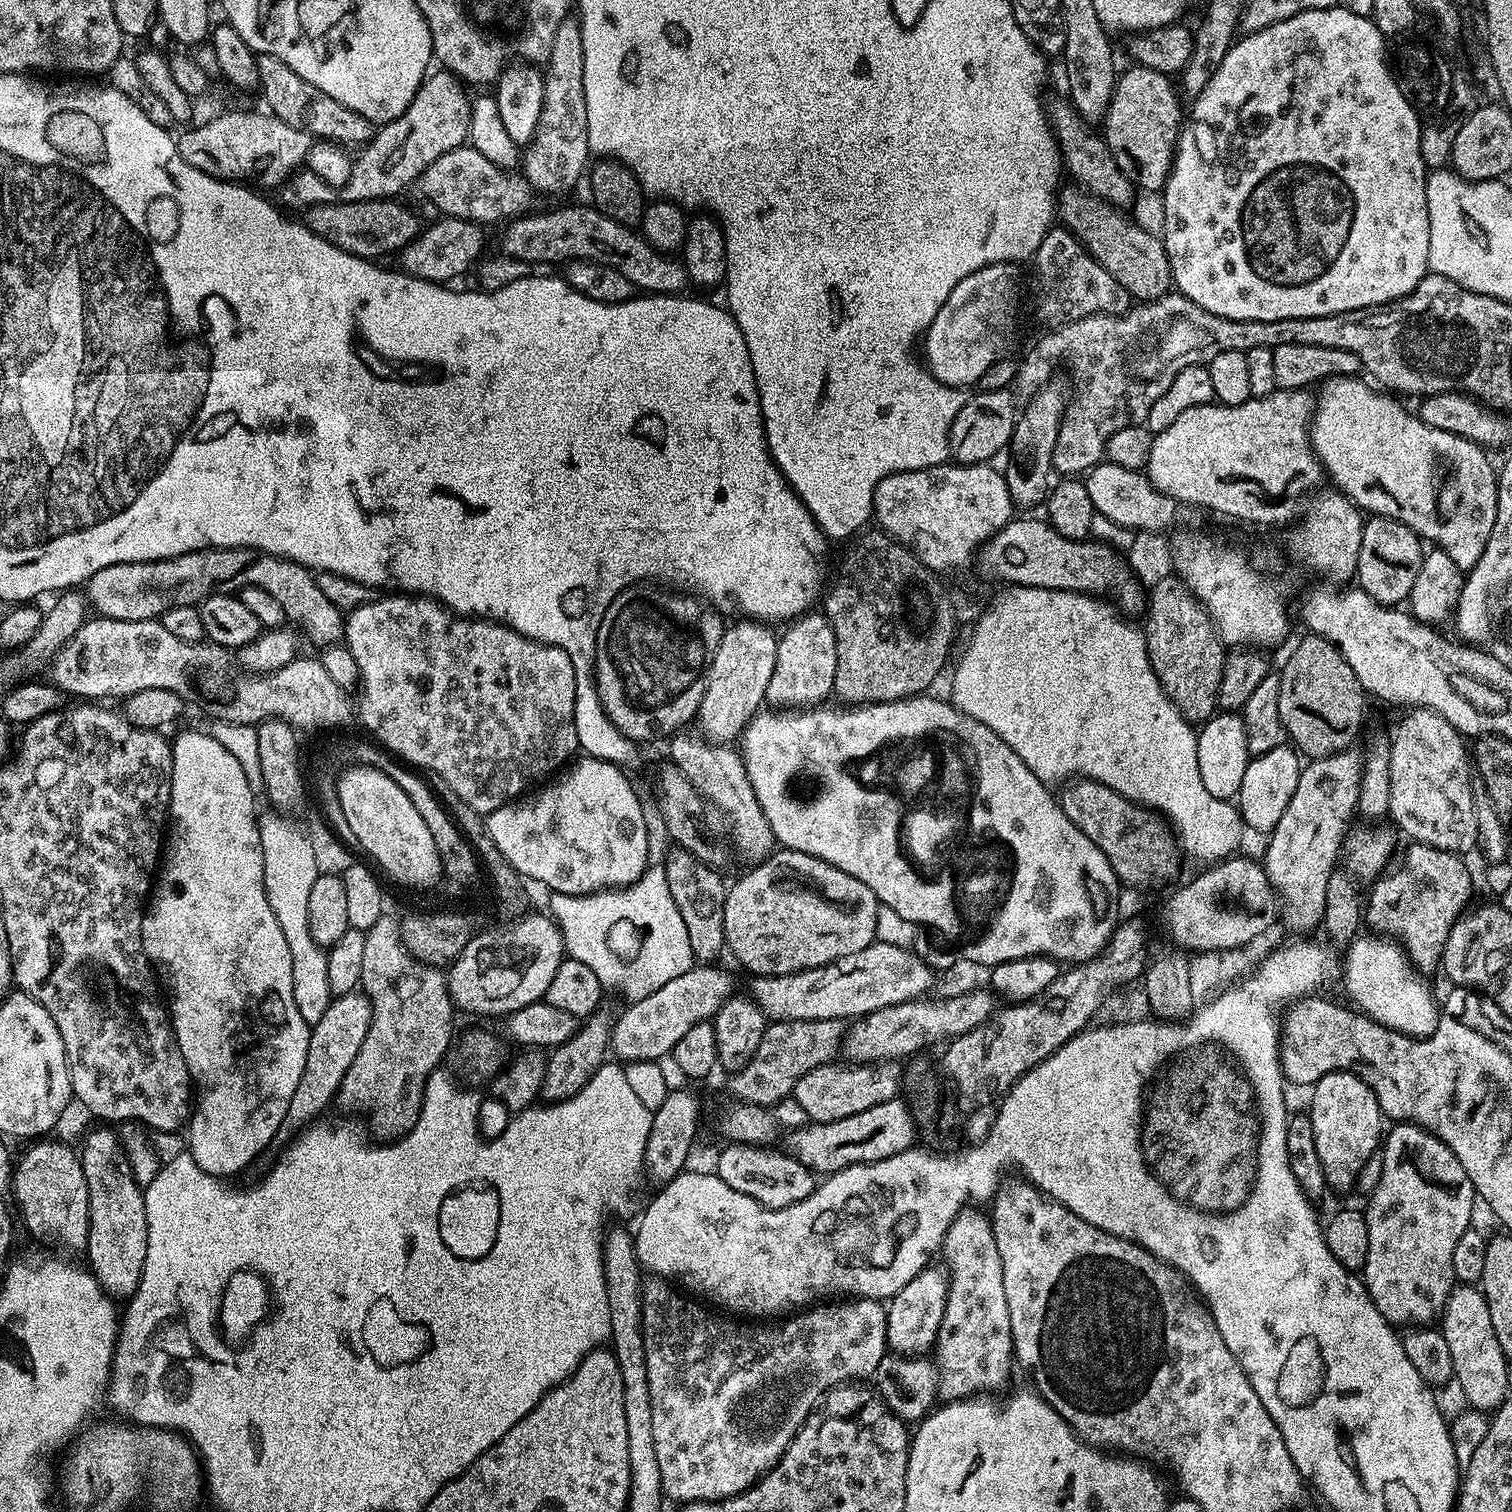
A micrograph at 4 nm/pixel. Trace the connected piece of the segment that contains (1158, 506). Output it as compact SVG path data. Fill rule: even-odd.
M1101 462L1088 469L1082 481L1095 511L1124 529L1163 533L1176 520L1176 500L1156 489L1143 471L1135 472L1126 470L1126 466Z

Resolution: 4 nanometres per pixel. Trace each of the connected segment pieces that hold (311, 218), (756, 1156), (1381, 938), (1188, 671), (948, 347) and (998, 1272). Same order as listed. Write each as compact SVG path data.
M399 199L390 200L344 200L331 204L319 204L303 213L303 223L309 230L318 234L330 246L346 250L346 254L361 256L363 260L379 261L379 256L399 253L406 245L420 235L422 221L415 211L412 212Z
M725 1143L725 1148L716 1156L715 1175L726 1182L726 1186L734 1186L738 1194L746 1194L767 1208L784 1208L793 1200L809 1196L818 1183L812 1169L798 1162L783 1150L771 1152L768 1146L754 1144Z
M1383 934L1357 935L1351 944L1347 945L1348 954L1344 958L1344 988L1353 1005L1374 1022L1385 1024L1390 1030L1401 1032L1407 1036L1423 1038L1434 1034L1440 1021L1438 1000L1432 997L1432 988L1427 984L1425 973L1412 963L1408 953L1397 941Z
M1171 574L1162 578L1155 585L1150 588L1148 592L1149 596L1146 596L1146 602L1148 598L1148 617L1145 618L1144 624L1142 623L1142 631L1144 634L1144 641L1146 642L1146 650L1148 651L1148 657L1152 663L1152 669L1154 674L1158 678L1158 682L1164 688L1164 692L1170 699L1172 704L1180 711L1180 713L1188 719L1189 724L1193 726L1200 726L1205 721L1211 719L1214 713L1217 711L1218 705L1216 699L1220 693L1220 683L1222 682L1222 668L1224 666L1224 653L1226 651L1226 645L1223 640L1220 639L1220 633L1216 631L1216 625L1213 624L1208 612L1205 610L1204 605L1200 603L1200 599L1193 592L1191 592L1183 580L1175 574Z
M1012 262L988 264L982 270L974 270L974 274L962 278L962 282L954 286L950 298L946 298L938 314L934 314L934 322L930 322L928 331L922 337L922 360L936 380L952 388L975 385L989 366L994 366L994 362L1007 353L1004 351L1016 332L1016 268L1017 265Z
M966 1206L956 1215L946 1230L942 1245L943 1263L948 1273L948 1297L936 1335L934 1363L940 1377L938 1396L944 1402L972 1398L977 1393L987 1393L984 1392L987 1388L1000 1388L1014 1369L1010 1306L1006 1306L1006 1286L1002 1286L1002 1258L998 1254L998 1242L994 1242L991 1219L976 1208L979 1207Z

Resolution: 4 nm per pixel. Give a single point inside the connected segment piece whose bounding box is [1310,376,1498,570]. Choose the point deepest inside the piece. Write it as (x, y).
(1389, 463)

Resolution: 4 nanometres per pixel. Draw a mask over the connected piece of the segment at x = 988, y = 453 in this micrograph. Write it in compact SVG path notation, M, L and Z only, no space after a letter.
M1007 388L993 392L977 391L958 410L958 418L948 431L948 450L957 464L983 464L995 461L995 456L1005 451L1012 442L1012 431L1016 425L1018 403Z

